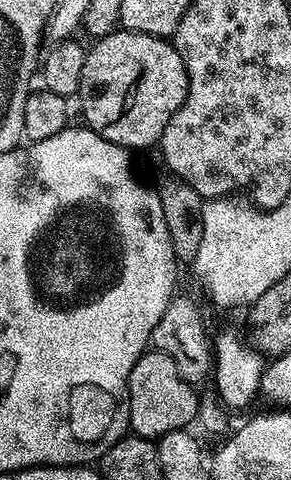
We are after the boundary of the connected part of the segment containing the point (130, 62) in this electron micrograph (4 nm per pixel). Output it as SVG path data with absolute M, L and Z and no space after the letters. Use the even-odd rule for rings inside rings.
M114 30L94 39L92 43L93 48L91 44L85 53L79 93L84 123L95 134L107 138L107 142L115 142L126 150L160 145L163 130L167 130L167 122L171 122L187 98L189 75L183 66L183 58L168 39L142 32Z

